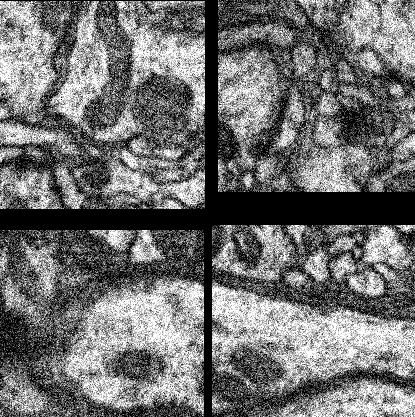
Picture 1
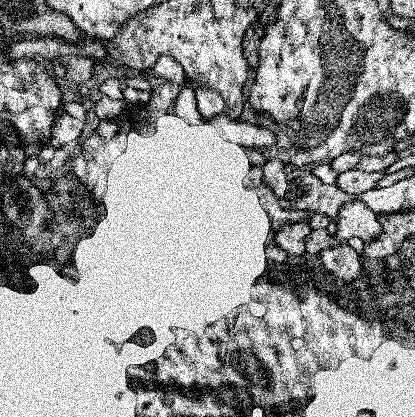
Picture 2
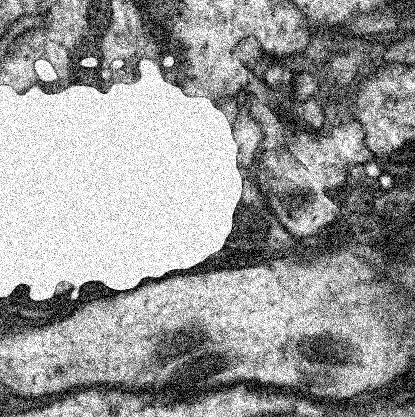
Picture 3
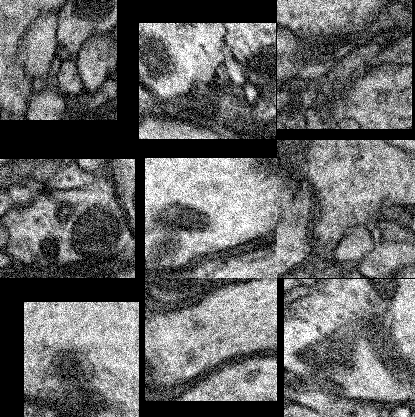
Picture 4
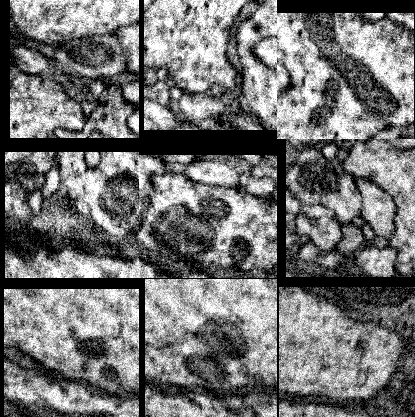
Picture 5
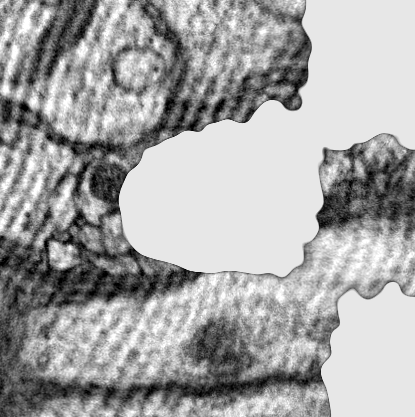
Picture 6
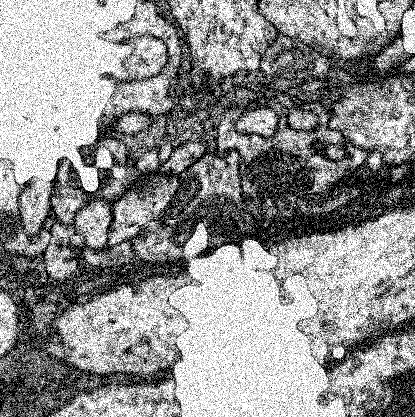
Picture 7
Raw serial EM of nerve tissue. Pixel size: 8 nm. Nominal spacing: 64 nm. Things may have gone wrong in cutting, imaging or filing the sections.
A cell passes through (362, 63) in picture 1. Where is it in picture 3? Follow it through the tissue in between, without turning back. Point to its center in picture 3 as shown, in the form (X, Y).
(248, 49)

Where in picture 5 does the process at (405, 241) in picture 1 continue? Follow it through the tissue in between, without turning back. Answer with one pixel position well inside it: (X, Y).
(378, 208)

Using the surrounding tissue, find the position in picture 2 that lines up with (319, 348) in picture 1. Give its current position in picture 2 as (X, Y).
(308, 361)

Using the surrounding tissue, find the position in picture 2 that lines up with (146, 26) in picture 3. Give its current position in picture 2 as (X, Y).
(275, 6)

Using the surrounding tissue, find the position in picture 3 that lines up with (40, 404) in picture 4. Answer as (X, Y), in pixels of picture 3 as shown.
(158, 389)

